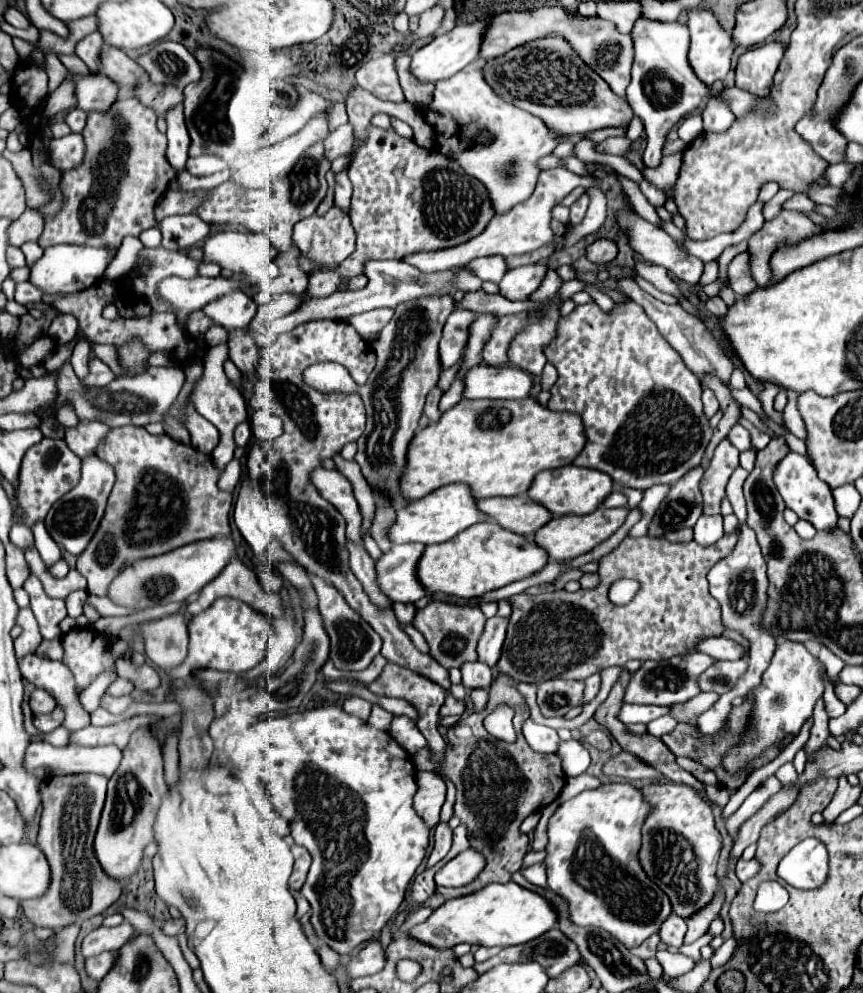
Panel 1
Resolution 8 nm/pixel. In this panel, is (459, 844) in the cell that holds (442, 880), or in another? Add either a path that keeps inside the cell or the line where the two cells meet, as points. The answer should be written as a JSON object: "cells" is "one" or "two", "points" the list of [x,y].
{"cells":"two","points":[[439,867],[443,867],[447,862],[450,862],[470,847]]}

